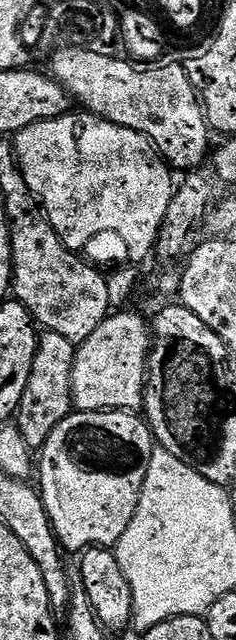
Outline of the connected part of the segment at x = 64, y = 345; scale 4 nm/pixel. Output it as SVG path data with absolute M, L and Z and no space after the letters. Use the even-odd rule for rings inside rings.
M43 331L37 337L35 359L32 361L32 365L36 367L36 376L34 376L34 384L28 392L26 402L28 402L28 408L30 408L32 400L40 402L40 404L36 408L32 408L34 410L32 416L16 416L16 425L19 431L22 432L26 444L33 450L41 449L53 428L71 413L72 403L69 384L75 349L72 342L52 331ZM44 402L48 402L48 404L44 404Z

